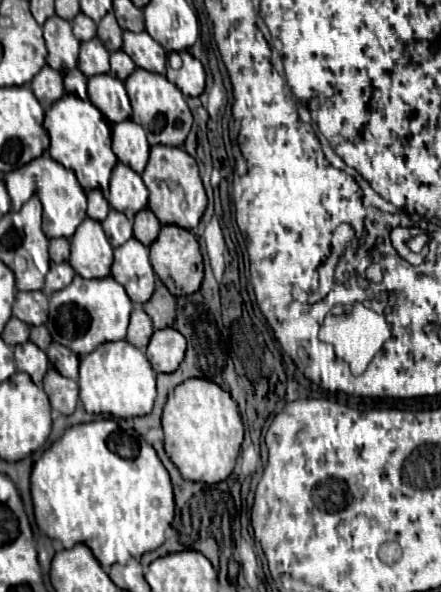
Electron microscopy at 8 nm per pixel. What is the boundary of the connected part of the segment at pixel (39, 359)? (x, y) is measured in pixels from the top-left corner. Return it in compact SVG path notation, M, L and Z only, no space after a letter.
M26 341L16 347L16 369L32 377L32 381L42 387L42 379L48 371L48 357L32 341Z

